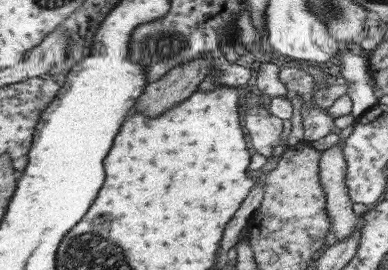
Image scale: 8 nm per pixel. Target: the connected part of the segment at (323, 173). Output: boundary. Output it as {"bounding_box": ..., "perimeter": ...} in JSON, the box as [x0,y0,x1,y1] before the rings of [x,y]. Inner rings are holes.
{"bounding_box":[318,145,359,241],"perimeter":[[[331,145],[323,150],[318,167],[320,167],[320,181],[326,196],[326,215],[330,219],[330,232],[336,241],[348,237],[359,218],[352,212],[352,200],[346,195],[344,187],[344,173],[346,163],[341,150]]]}

